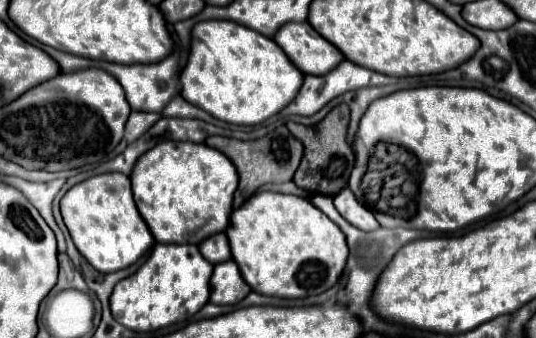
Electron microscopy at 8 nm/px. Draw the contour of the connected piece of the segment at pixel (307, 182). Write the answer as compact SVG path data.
M338 104L328 116L316 124L316 126L302 126L288 122L288 130L304 144L304 156L302 162L294 174L296 186L312 192L312 194L326 194L334 196L342 190L342 184L348 180L352 164L354 164L354 154L352 148L346 142L346 132L348 132L348 122L350 122L350 110L346 104Z

